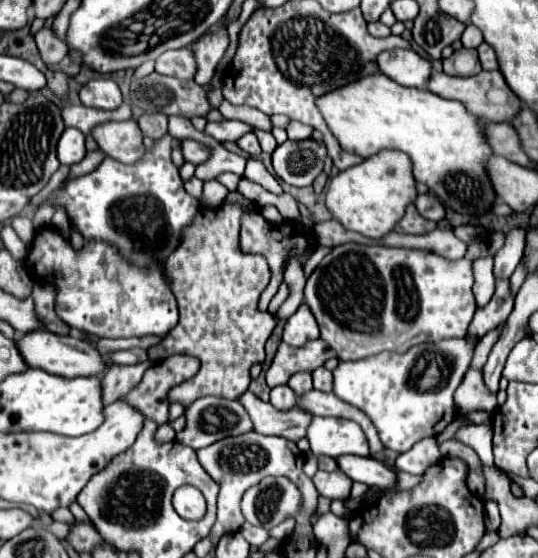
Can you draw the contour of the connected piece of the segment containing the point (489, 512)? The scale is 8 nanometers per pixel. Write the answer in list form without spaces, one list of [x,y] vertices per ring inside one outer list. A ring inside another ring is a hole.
[[[486,502],[486,532],[496,532],[500,526],[500,514],[498,514],[498,506],[494,502]]]

